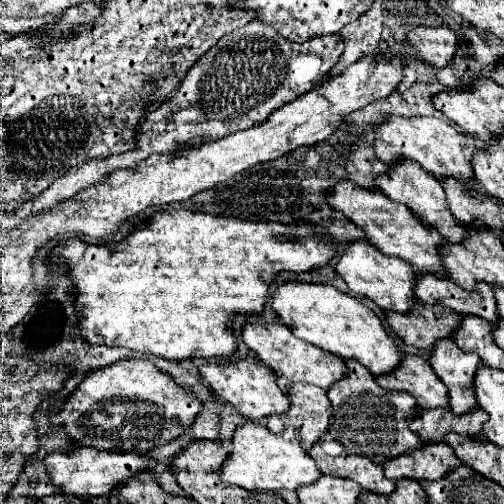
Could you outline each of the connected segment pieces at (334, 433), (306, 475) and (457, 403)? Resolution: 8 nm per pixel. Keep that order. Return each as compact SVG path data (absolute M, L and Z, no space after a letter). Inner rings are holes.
M354 359L346 361L346 365L348 375L328 389L328 399L334 409L328 435L348 447L348 451L364 455L376 465L384 465L386 459L394 459L412 449L420 449L418 445L422 445L422 441L410 431L412 415L416 415L418 411L416 399L412 399L412 395L408 393L384 391L382 387L378 387L370 371Z
M248 421L240 429L236 429L232 445L234 445L234 449L222 467L222 479L224 479L224 483L244 487L252 493L300 489L302 485L314 483L322 475L320 469L316 467L314 459L300 447L298 437L292 427L288 427L280 435L274 435L266 427L262 427L254 421Z
M440 339L434 345L430 365L434 373L442 379L442 383L448 387L450 405L456 415L464 415L478 409L474 377L480 367L480 357L476 353L464 353L456 347L452 339Z

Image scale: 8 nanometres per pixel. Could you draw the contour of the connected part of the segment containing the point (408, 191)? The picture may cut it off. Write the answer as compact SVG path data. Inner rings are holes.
M402 161L398 165L392 165L386 175L376 177L376 185L386 197L390 197L398 203L404 203L416 215L426 219L446 241L462 243L464 227L460 223L456 223L456 219L452 219L452 213L448 211L448 201L446 201L446 195L444 195L444 189L442 189L440 181L434 175L430 175L428 171L424 171L418 163Z

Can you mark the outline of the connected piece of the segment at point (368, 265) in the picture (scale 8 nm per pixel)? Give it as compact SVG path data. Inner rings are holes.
M358 241L350 243L344 251L340 263L336 265L336 271L342 275L342 279L348 283L350 291L362 297L368 297L374 301L382 311L394 311L394 313L408 313L414 307L414 283L416 273L410 263L404 263L402 259L388 257L380 253L370 243Z

